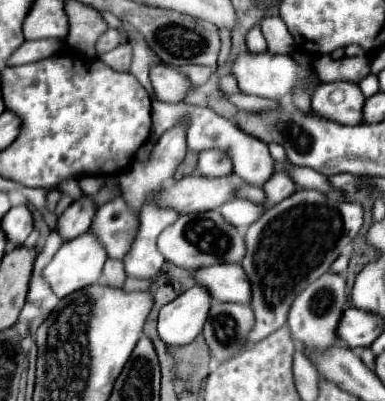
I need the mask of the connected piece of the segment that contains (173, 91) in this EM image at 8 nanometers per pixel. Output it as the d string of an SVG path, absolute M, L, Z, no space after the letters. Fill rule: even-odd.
M154 64L150 68L150 80L156 98L160 98L162 102L182 102L190 88L188 78L166 64Z

